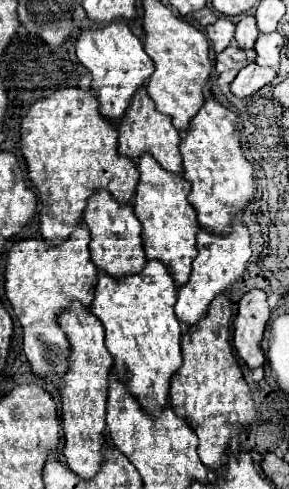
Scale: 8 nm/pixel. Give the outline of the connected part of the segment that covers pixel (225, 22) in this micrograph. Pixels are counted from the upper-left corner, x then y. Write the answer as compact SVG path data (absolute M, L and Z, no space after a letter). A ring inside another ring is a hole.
M219 17L217 23L213 23L211 27L205 27L205 33L217 53L221 53L233 41L233 31L235 31L235 23L227 17Z

